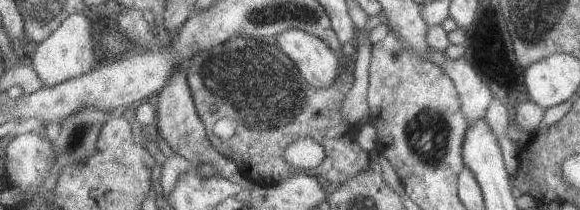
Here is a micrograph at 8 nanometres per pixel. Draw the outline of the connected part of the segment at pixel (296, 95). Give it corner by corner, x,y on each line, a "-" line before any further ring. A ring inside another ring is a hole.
235,36
234,38
236,40
228,39
226,43
196,55
192,63
187,66
187,70
190,72
187,79
197,111
204,121
212,144
224,156
234,159
239,164
239,169
244,176
260,184
273,185
288,180
298,173
306,172
306,174
324,177
324,180
333,181
336,186
341,186
353,176
358,175
359,172
367,171
370,168
372,156
356,140
359,125
354,125
341,114
341,104
355,85
353,60
344,66
337,81
331,87
319,89
313,87
304,78
295,61
284,52
280,52
280,48
276,48
276,41
274,44
268,44
268,40
254,40
252,36
-
229,116
238,120
239,129
231,139
222,140
218,136
214,136
214,125
218,120
-
303,138
314,139
324,145
327,159
322,166
310,170
300,170
286,162
284,151
292,143

